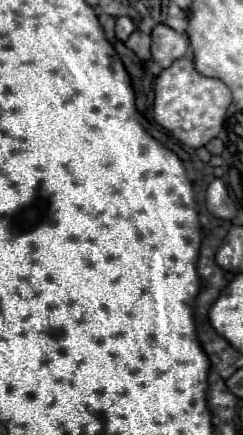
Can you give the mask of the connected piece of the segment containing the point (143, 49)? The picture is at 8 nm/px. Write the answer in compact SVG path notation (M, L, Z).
M134 30L126 40L126 46L138 54L142 60L150 60L150 34Z

